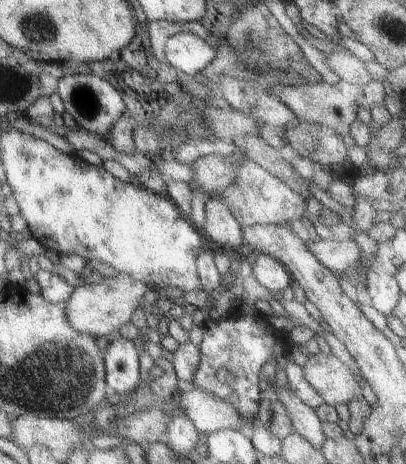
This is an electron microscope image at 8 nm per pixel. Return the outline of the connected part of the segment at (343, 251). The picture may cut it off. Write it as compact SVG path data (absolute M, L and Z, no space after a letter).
M318 238L316 241L304 241L302 244L322 267L333 274L353 266L359 258L359 249L351 239L337 242Z

